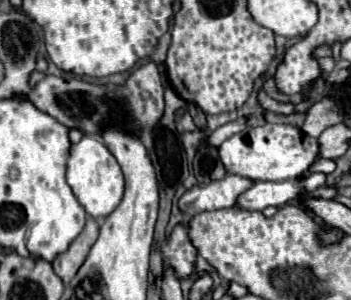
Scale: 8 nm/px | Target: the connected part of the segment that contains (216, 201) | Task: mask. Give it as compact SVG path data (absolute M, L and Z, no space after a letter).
M226 175L220 181L212 181L208 185L198 185L186 191L178 205L184 213L184 217L192 217L194 213L200 211L214 211L214 209L224 209L224 207L236 207L238 197L250 189L254 181L248 177L238 177L238 175Z

